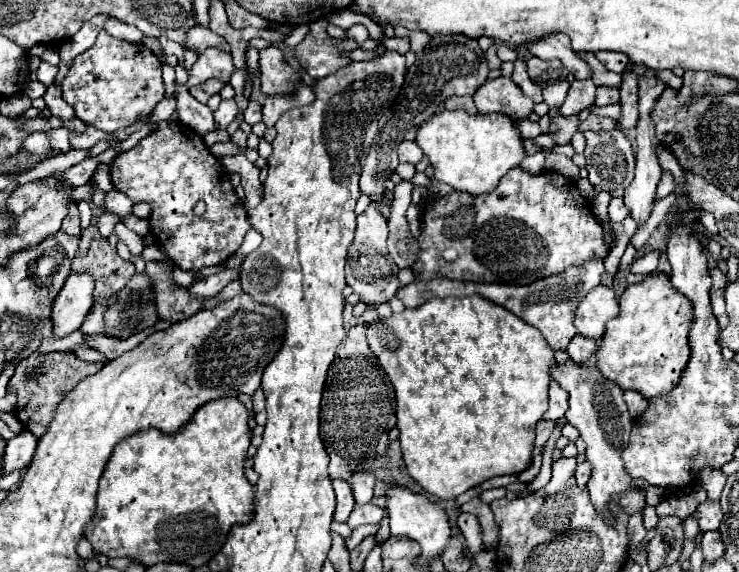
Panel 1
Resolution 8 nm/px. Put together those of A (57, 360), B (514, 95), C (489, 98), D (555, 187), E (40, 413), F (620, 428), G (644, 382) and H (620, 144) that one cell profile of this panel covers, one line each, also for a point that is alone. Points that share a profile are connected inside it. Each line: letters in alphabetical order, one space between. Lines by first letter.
A E
B C
D
F
G
H

